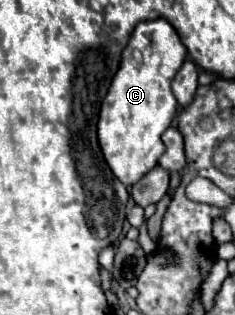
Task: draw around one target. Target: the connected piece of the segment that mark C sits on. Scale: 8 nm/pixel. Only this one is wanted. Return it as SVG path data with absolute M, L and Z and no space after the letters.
M162 18L140 22L122 52L120 70L100 108L98 144L106 164L122 184L136 184L150 172L164 152L162 134L170 128L178 102L172 94L172 78L186 60L186 48L176 30Z

